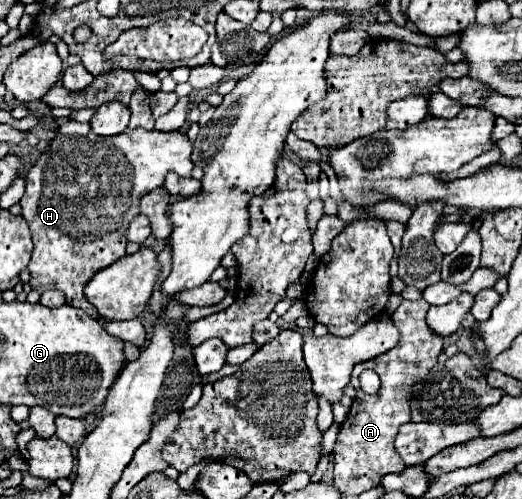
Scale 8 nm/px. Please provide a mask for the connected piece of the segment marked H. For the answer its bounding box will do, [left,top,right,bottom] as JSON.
[21,128,193,318]

